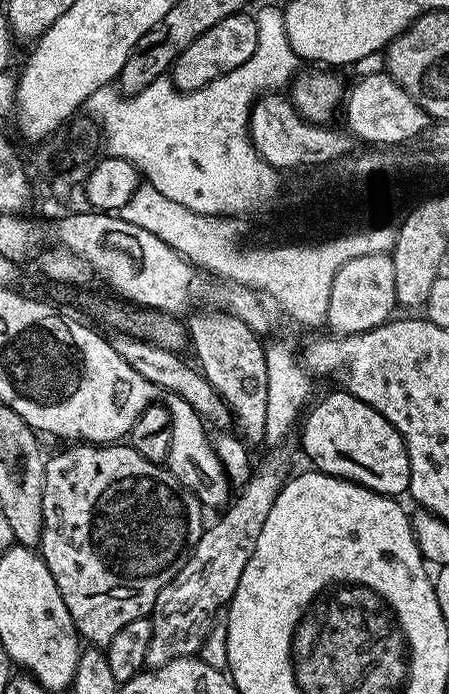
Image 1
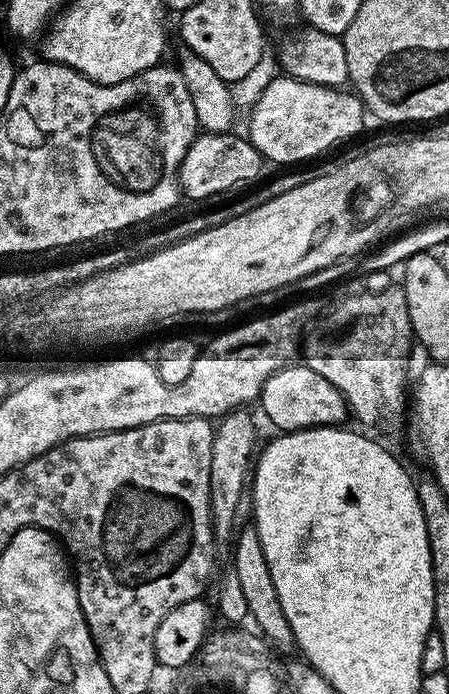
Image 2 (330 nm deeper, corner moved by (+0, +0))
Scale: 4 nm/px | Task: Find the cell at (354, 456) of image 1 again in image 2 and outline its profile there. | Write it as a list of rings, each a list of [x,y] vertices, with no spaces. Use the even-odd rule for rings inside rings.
[[[293,362],[278,370],[264,383],[260,391],[259,407],[264,407],[268,420],[277,433],[297,432],[303,428],[335,428],[349,419],[350,413],[344,396],[322,374],[314,374],[303,362]]]

